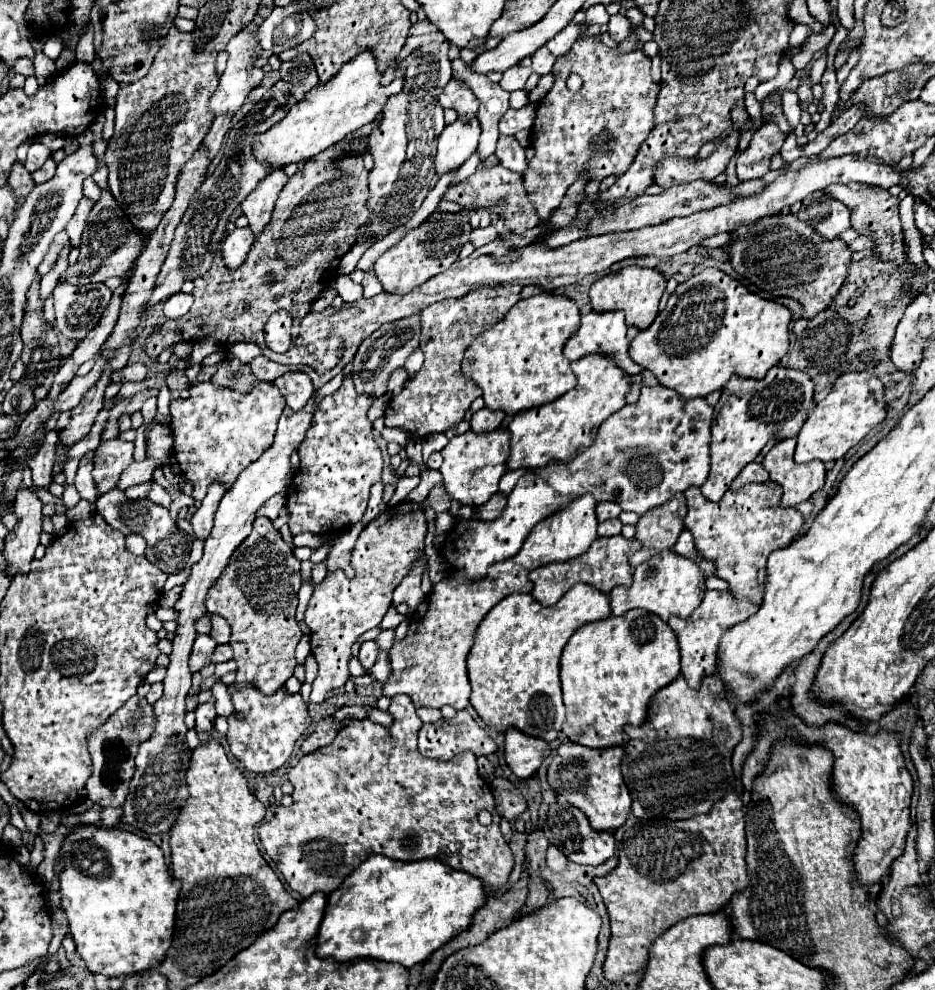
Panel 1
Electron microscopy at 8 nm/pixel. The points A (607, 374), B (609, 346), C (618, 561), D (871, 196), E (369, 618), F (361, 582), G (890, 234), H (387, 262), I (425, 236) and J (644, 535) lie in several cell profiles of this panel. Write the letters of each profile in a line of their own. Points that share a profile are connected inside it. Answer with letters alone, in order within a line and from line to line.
A
B
C
D G
E F
H I
J

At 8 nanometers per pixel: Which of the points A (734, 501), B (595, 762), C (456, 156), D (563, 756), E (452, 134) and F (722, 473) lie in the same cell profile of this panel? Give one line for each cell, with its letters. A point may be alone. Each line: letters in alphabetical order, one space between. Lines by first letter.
A
B D
C E
F

